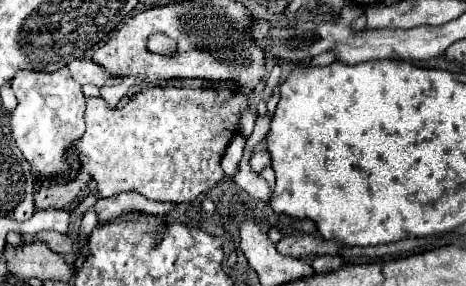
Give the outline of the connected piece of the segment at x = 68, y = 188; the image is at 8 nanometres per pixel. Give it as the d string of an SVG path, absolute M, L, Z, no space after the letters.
M78 169L78 175L74 181L62 183L62 185L50 185L50 187L38 187L34 192L34 204L36 210L46 208L63 208L70 205L84 189L88 189L90 183L90 173Z

